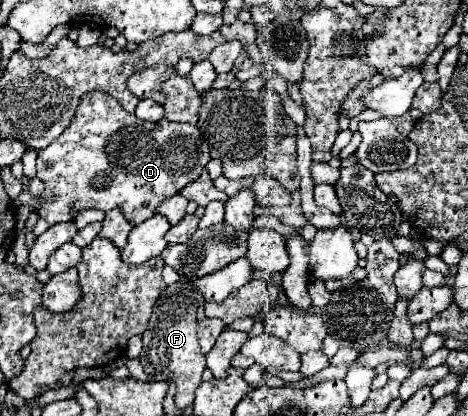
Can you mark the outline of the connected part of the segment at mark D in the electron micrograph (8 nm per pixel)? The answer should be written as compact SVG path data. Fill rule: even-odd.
M93 90L81 98L81 104L65 132L37 156L37 178L45 184L37 214L53 226L59 222L73 222L79 212L89 208L103 212L119 208L131 224L141 224L155 214L161 200L175 196L185 188L185 184L197 180L209 160L209 144L195 124L179 124L165 118L159 122L143 122L135 114L125 112L125 108L121 108L121 104L109 94Z

